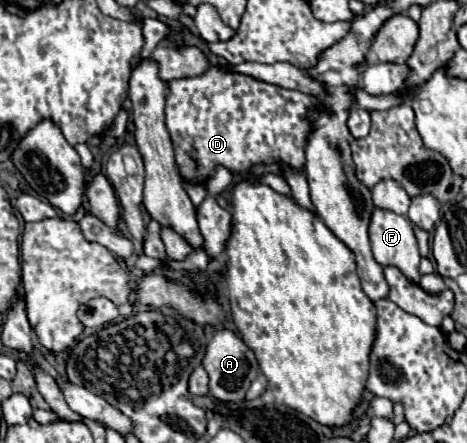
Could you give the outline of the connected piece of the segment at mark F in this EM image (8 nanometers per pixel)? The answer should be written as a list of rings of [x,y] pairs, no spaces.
[[[375,207],[369,223],[369,239],[377,263],[387,267],[395,265],[413,283],[419,281],[419,247],[413,225],[405,215],[397,215]]]

